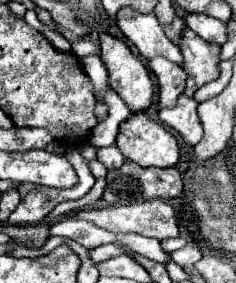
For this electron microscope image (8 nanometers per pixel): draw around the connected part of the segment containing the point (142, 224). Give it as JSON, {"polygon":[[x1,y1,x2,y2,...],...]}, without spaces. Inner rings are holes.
{"polygon":[[145,200,129,206,109,206,103,210,83,210,77,218,91,220,99,228,111,232,135,232,149,238,177,238,177,218,171,204,165,200]]}

